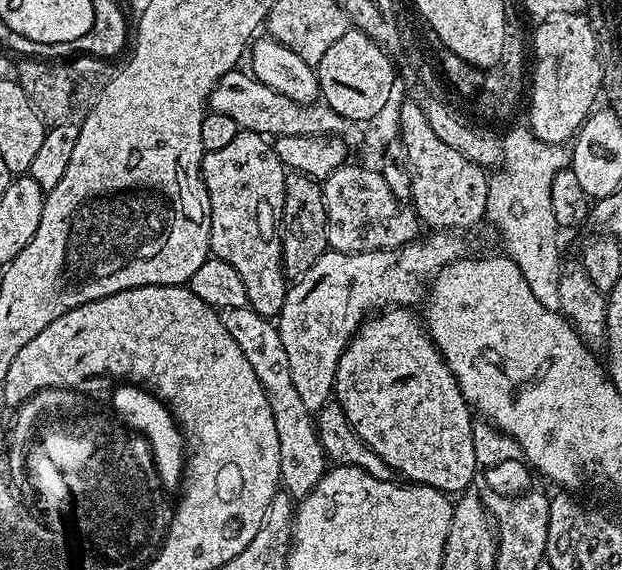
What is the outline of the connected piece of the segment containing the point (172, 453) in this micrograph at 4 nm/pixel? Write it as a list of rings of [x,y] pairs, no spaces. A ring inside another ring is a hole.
[[[123,383],[119,386],[121,387],[112,390],[111,409],[117,413],[116,418],[119,421],[121,419],[147,442],[160,486],[167,491],[176,490],[184,478],[184,465],[187,458],[187,448],[181,428],[178,427],[168,407],[155,394],[137,384]]]

